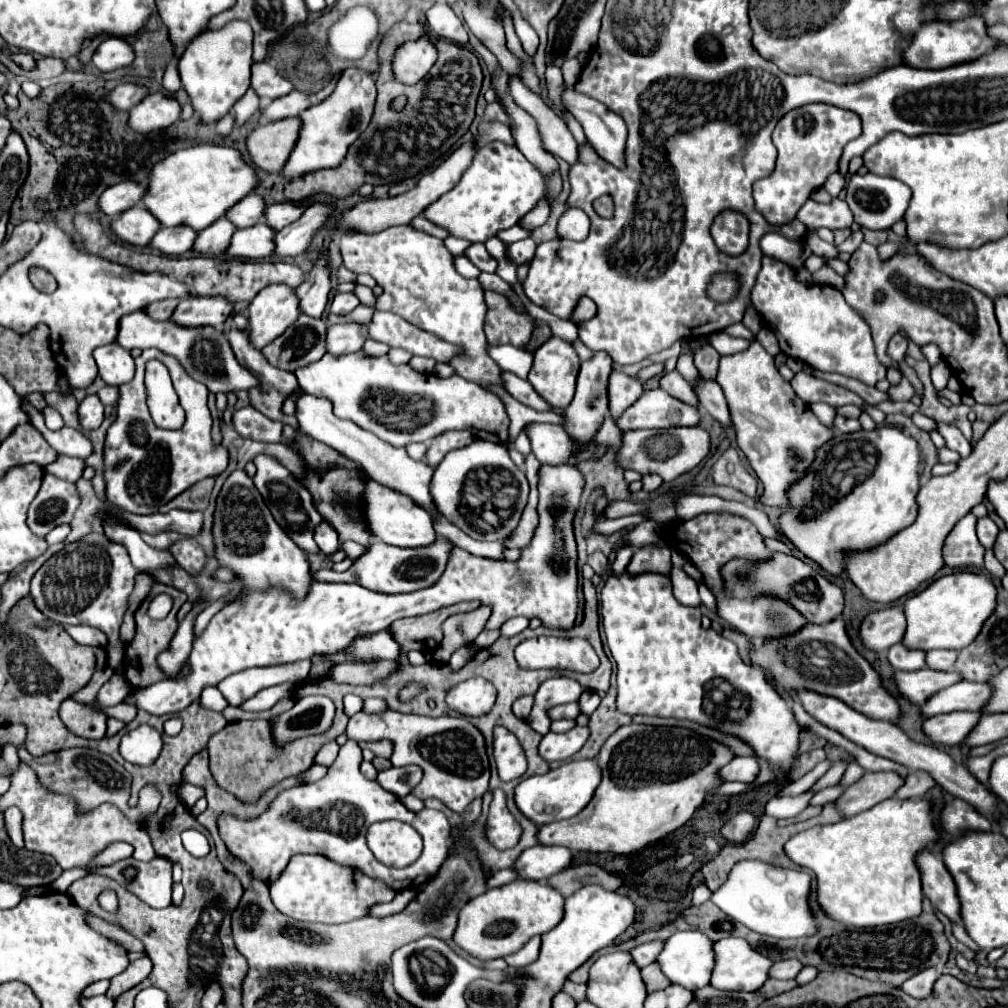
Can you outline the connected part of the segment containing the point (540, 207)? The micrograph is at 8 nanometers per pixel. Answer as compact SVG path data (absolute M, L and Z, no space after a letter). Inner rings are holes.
M545 196L545 198L541 198L541 202L539 202L539 204L529 212L529 214L523 216L523 220L521 220L519 224L521 224L523 228L533 230L533 228L545 224L547 216L549 216L549 200L547 200L547 196Z

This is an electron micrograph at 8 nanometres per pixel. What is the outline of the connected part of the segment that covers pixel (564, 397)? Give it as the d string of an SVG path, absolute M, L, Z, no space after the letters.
M549 338L535 350L535 360L527 380L553 408L567 408L573 400L579 364L581 362L569 342Z

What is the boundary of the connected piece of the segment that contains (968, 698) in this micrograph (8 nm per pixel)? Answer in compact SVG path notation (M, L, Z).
M961 680L951 688L943 688L943 692L935 692L921 704L919 712L923 718L931 718L935 714L947 714L955 710L981 710L981 706L989 698L989 684L975 684Z

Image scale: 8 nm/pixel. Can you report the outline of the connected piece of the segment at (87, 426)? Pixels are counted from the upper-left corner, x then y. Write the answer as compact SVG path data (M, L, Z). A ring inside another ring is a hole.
M95 394L87 396L79 404L77 414L79 414L79 424L81 424L83 430L95 430L103 422L103 404L99 402L99 398Z

